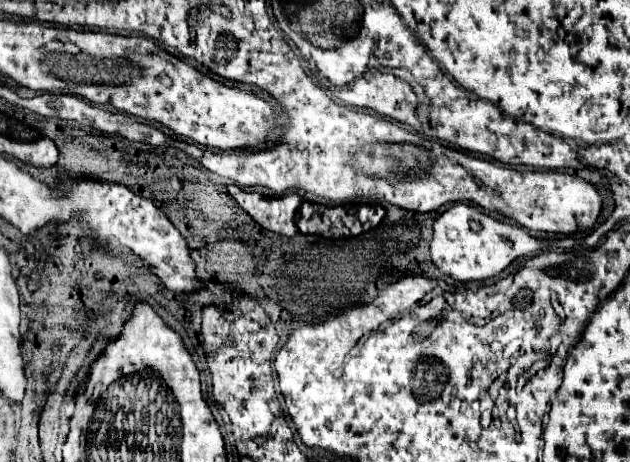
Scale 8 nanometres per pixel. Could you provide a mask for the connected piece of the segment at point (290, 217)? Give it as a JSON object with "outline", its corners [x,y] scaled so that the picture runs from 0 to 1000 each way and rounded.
{"outline":[[[362,400],[362,418],[419,496],[454,513],[467,513],[473,504],[470,461],[479,439],[476,422],[454,418],[444,426],[425,426],[403,413],[384,413],[375,400]]]}

